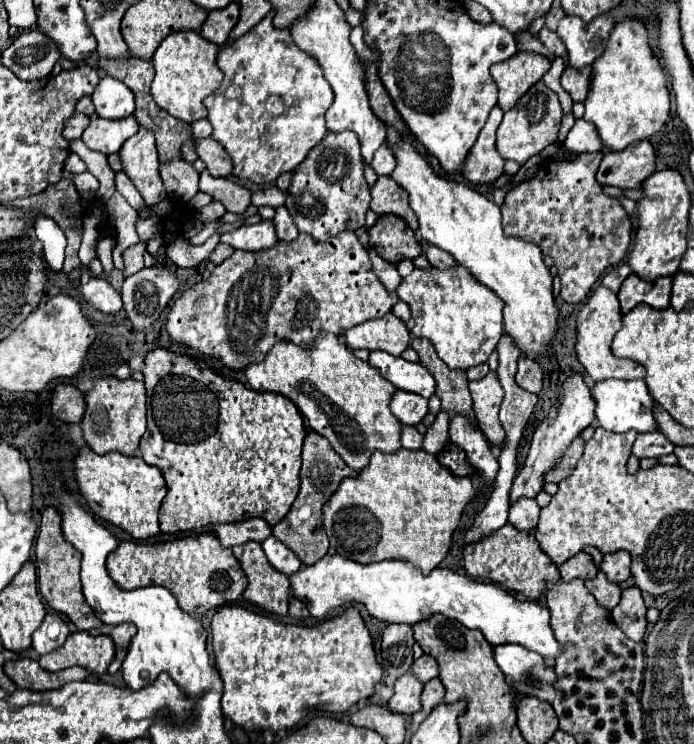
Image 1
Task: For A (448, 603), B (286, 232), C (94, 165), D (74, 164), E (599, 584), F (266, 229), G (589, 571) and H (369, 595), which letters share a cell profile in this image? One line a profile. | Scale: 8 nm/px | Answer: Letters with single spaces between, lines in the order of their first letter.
A H
B
C
D
E
F
G

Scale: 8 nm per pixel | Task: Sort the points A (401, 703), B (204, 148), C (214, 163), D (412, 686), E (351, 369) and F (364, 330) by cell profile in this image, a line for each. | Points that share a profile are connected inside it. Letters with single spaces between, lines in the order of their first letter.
A D
B C
E
F

